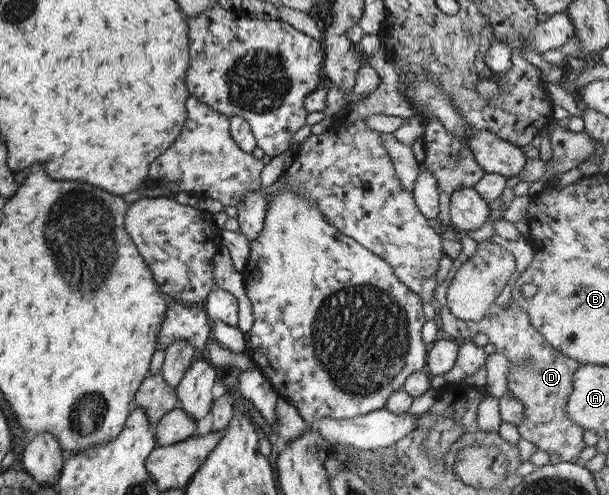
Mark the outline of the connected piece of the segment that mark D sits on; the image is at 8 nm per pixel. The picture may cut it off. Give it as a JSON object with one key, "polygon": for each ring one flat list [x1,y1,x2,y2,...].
{"polygon":[[459,231,461,250,456,258,452,260,452,266,442,282,437,286,437,297,440,301,438,318,440,328,448,336,454,338,468,338,473,334,482,332,488,343,495,346,496,353,504,353,509,360,510,368,507,372,507,390,513,397,516,397,523,406,524,419,517,426,519,438,528,440,535,446,546,452,548,463,558,464,559,462,577,463,578,454,584,450,582,441,583,430,574,426,568,418,565,406,573,387,573,374,580,366,574,359,564,356,557,351,546,339,531,325,528,315,519,307,519,304,512,304,504,310,502,316,483,317,479,321,464,321,454,318,445,301,445,289,452,281,456,270,464,264,465,260,471,258,477,247,477,242,469,237,467,232]]}

